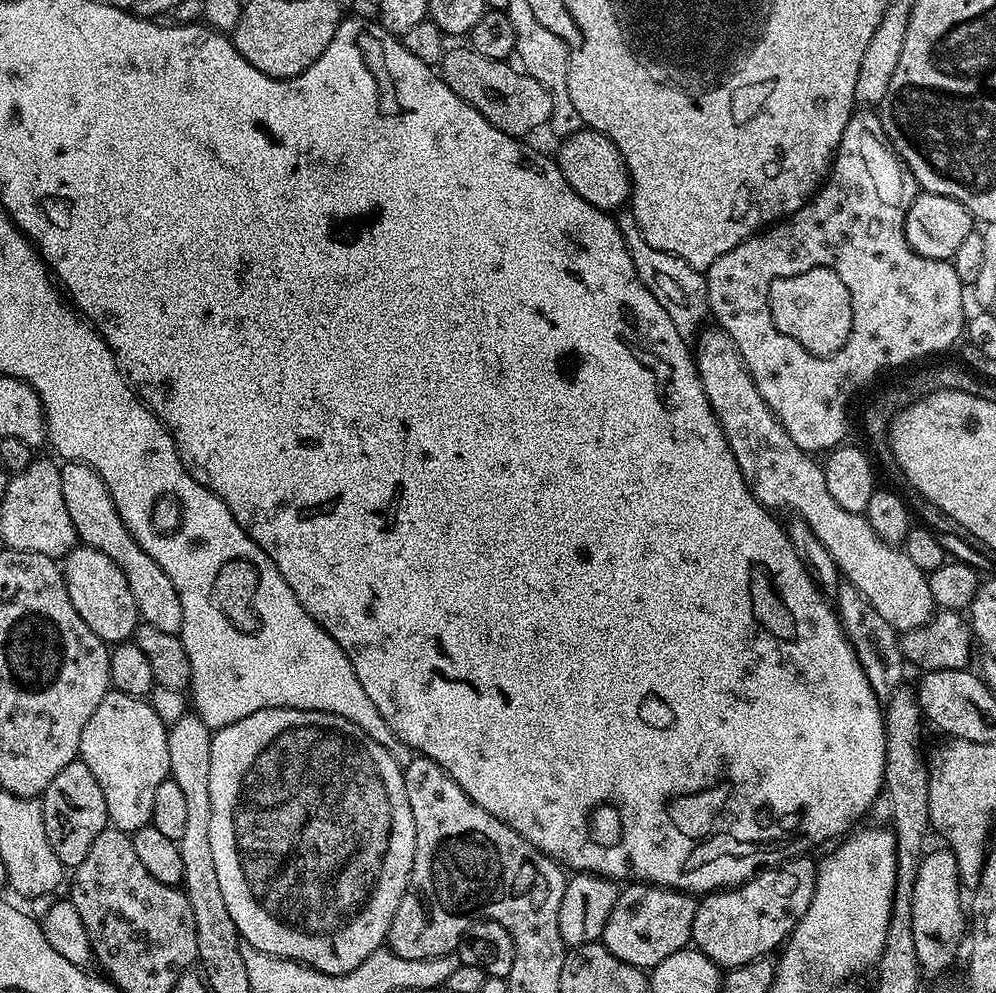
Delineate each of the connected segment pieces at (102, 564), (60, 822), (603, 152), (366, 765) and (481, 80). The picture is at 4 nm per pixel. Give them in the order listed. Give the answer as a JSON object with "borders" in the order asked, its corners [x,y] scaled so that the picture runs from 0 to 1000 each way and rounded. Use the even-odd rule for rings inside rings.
{"borders":[[[[77,550],[64,560],[62,575],[74,614],[78,614],[82,626],[94,634],[99,645],[115,651],[134,644],[139,627],[138,614],[127,578],[115,566],[98,553]]],[[[79,763],[72,765],[70,771],[63,773],[54,782],[54,788],[50,788],[50,792],[42,803],[42,813],[46,828],[46,844],[50,844],[50,852],[54,860],[58,860],[58,868],[62,868],[65,875],[75,876],[82,868],[82,864],[90,860],[90,852],[94,852],[94,844],[98,844],[98,840],[102,840],[102,836],[110,830],[106,804],[102,804],[102,792],[98,792],[98,783],[90,779],[90,771],[86,771]]],[[[586,127],[581,133],[569,134],[563,141],[566,142],[563,143],[562,150],[556,153],[556,160],[562,169],[562,174],[568,179],[568,183],[572,183],[572,187],[580,195],[580,199],[592,203],[592,207],[611,216],[617,215],[617,209],[622,209],[626,205],[628,208],[632,204],[635,196],[635,181],[631,178],[631,168],[620,147],[616,147],[616,143],[612,143],[612,139],[608,139],[608,135]]],[[[268,713],[259,715],[247,723],[239,723],[239,727],[214,736],[213,750],[211,751],[211,856],[215,859],[215,876],[219,876],[219,896],[223,896],[223,904],[227,907],[227,916],[231,916],[231,924],[235,924],[235,933],[241,939],[244,950],[255,953],[260,959],[306,971],[309,975],[319,977],[323,981],[345,983],[349,979],[354,979],[389,948],[392,928],[400,916],[400,908],[404,908],[404,900],[408,900],[410,895],[410,887],[416,872],[417,851],[418,833],[416,832],[416,820],[412,816],[412,804],[408,804],[406,774],[400,771],[400,767],[396,767],[396,763],[392,763],[392,759],[388,759],[388,755],[384,755],[384,751],[380,751],[380,747],[376,747],[376,743],[371,743],[371,739],[367,739],[359,731],[355,731],[355,727],[330,717],[299,715],[298,713]]],[[[473,46],[451,47],[442,59],[440,72],[448,87],[452,87],[452,91],[456,91],[464,103],[476,107],[476,111],[480,111],[488,123],[510,137],[530,139],[537,129],[545,125],[547,128],[553,122],[554,97],[544,87],[544,83],[532,79],[525,70],[510,66],[504,60],[484,58],[484,54],[477,52]]]]}

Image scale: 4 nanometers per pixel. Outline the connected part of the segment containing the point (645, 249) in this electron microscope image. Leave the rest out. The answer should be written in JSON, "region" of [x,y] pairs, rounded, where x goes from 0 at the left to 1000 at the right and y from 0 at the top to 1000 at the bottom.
{"region":[[[646,244],[632,245],[631,255],[641,272],[641,280],[647,285],[649,292],[653,292],[657,300],[661,300],[665,312],[673,316],[673,324],[677,324],[681,336],[688,340],[698,339],[708,325],[707,318],[709,322],[712,317],[711,283],[708,275],[704,271],[695,270],[672,254],[657,252],[657,248]]]}

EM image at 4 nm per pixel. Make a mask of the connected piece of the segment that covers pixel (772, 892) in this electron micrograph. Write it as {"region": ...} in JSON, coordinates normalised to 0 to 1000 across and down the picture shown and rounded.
{"region":[[[800,862],[760,877],[756,885],[745,890],[710,899],[699,912],[694,950],[725,977],[744,975],[778,960],[817,904],[821,870],[811,865],[815,864]]]}

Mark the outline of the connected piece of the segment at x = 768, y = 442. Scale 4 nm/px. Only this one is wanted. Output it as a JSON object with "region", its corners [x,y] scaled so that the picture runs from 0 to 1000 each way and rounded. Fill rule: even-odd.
{"region":[[[722,328],[714,329],[708,329],[697,342],[699,376],[703,378],[705,393],[725,429],[749,489],[772,514],[796,512],[799,515],[796,517],[821,538],[821,546],[833,554],[833,562],[837,562],[844,581],[859,591],[868,606],[901,637],[907,638],[932,627],[940,607],[934,598],[930,577],[922,574],[901,549],[883,544],[870,520],[845,514],[845,510],[833,502],[826,470],[820,464],[818,467],[812,456],[797,449],[797,441],[789,437],[783,422],[769,409],[765,397],[761,397],[761,389],[757,389],[735,341]]]}

